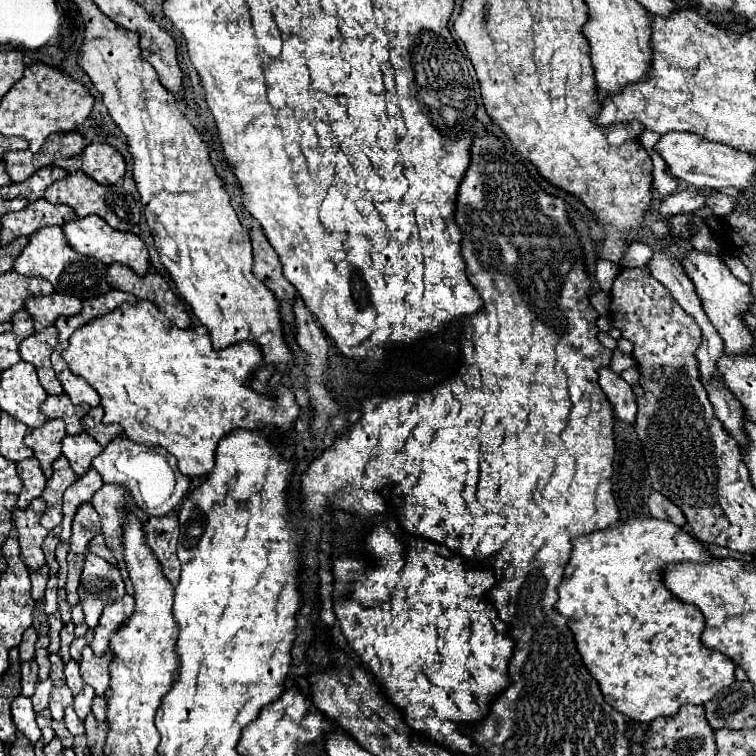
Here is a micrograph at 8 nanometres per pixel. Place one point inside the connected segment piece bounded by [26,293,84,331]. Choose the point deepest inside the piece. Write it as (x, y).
(45, 310)

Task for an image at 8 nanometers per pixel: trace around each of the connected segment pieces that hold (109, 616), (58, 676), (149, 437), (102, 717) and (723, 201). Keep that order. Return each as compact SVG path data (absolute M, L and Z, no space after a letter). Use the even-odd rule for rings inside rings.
M124 595L120 601L114 601L104 607L98 627L94 629L94 639L90 647L96 655L104 655L110 649L110 637L112 633L134 613L134 597Z
M52 653L52 655L50 655L50 663L52 663L50 679L54 681L54 685L56 685L56 687L66 685L66 681L64 681L64 663L62 663L60 653Z
M138 301L138 305L124 303L116 311L80 327L70 337L70 347L62 351L62 357L70 371L86 379L86 383L102 397L100 405L104 409L104 425L120 425L136 443L164 447L178 459L180 473L188 477L206 477L210 473L214 467L218 441L234 429L258 431L266 425L276 425L276 435L272 437L276 443L292 431L300 415L300 405L296 403L294 391L284 383L284 373L280 369L276 369L276 373L268 379L272 395L256 393L250 387L250 381L264 367L264 353L260 345L242 341L226 349L214 349L208 335L172 325L150 301Z
M94 697L92 713L94 713L96 721L106 721L106 697Z
M712 193L706 199L706 207L710 207L718 217L726 217L728 213L732 213L732 209L736 209L736 199L722 193Z

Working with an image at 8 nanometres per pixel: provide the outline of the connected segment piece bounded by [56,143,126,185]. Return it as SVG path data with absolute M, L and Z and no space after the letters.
M90 143L80 155L56 161L56 165L68 171L82 171L100 185L118 183L126 173L122 155L108 143Z

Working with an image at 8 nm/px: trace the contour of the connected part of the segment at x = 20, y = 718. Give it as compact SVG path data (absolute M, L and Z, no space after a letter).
M18 695L12 701L12 719L14 719L16 729L20 733L24 733L32 743L36 743L42 737L42 731L36 725L36 715L34 715L34 709L32 709L32 701L28 697Z

